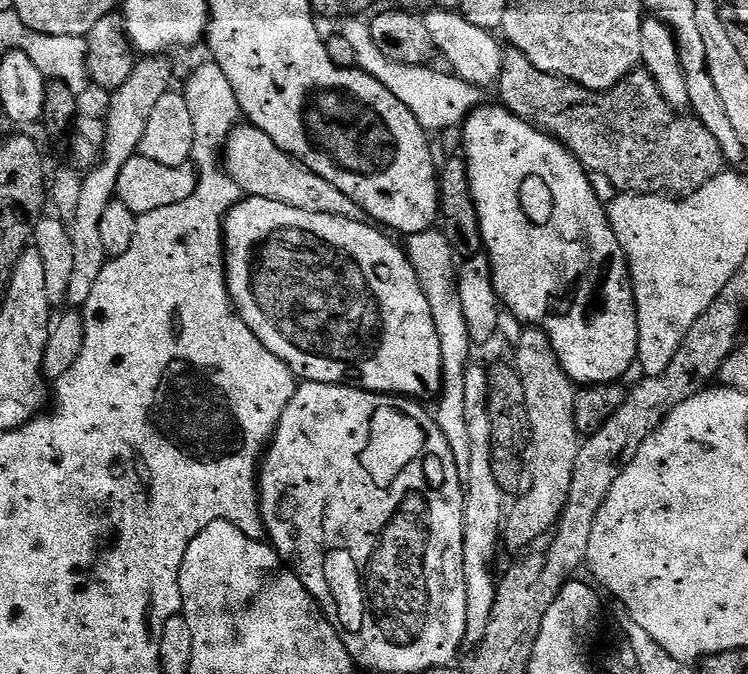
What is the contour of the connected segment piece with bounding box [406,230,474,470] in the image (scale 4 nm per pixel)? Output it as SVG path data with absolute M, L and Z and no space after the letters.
M440 230L419 232L407 237L406 251L408 261L414 266L414 274L418 274L418 282L426 294L426 302L430 302L430 314L434 314L434 326L438 330L438 342L441 346L441 368L444 371L444 379L438 393L440 405L434 408L436 425L442 430L454 454L454 462L464 470L467 469L470 460L470 437L466 431L466 410L464 409L466 402L464 372L470 363L468 351L471 350L474 340L454 289L457 269L457 265L452 264L454 253L450 242Z

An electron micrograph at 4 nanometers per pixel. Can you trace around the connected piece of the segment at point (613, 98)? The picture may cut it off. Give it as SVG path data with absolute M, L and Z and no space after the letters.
M508 46L503 51L498 81L499 103L518 119L533 124L547 136L553 136L576 155L589 173L609 180L616 187L617 193L638 192L642 196L683 198L706 186L706 182L725 171L726 161L714 134L710 134L710 130L706 130L706 126L702 126L702 122L695 116L688 114L684 117L677 109L671 108L648 72L634 70L614 87L604 92L595 92L575 84L573 80L564 80L560 76L538 70L538 66L534 66L534 62L530 62L530 58L526 58L526 54L516 48Z

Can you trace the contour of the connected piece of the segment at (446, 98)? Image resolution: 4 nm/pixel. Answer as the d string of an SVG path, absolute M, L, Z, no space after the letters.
M359 15L349 16L341 19L339 24L338 35L346 38L350 50L354 50L356 67L370 74L370 78L378 78L378 82L382 82L382 86L386 86L386 90L390 90L390 94L394 94L394 98L398 98L398 102L402 102L402 106L406 106L406 110L410 110L410 114L418 118L425 132L435 134L444 132L455 124L456 127L463 125L468 114L481 103L481 89L475 84L467 84L462 77L451 71L439 72L433 66L403 64L386 58L386 54L378 50L374 38L370 38L370 23L367 19L364 20Z

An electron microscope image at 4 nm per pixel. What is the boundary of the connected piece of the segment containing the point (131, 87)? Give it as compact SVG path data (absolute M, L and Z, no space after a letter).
M163 55L137 59L132 67L130 78L122 82L111 93L108 100L108 116L103 117L106 139L104 148L98 154L96 167L83 173L81 182L82 194L79 195L78 210L74 222L69 227L70 242L74 242L74 274L70 274L67 303L82 306L90 298L90 290L94 290L94 282L98 282L98 274L104 269L106 253L102 246L102 213L112 203L118 186L118 174L122 174L122 166L137 155L142 142L142 134L146 134L146 122L150 122L150 114L158 98L170 90L172 80L172 64Z

